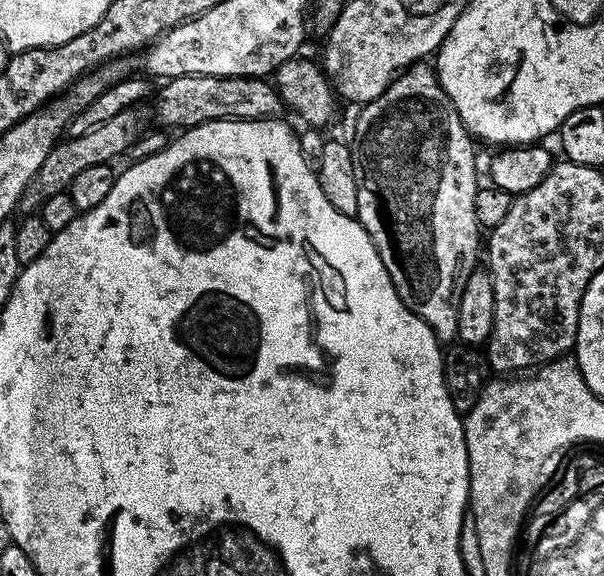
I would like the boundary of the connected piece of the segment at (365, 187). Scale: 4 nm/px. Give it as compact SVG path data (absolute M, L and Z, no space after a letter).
M420 62L411 65L410 68L398 73L392 80L390 86L385 89L375 100L362 105L358 109L359 117L355 120L355 136L351 153L353 154L353 166L357 174L357 219L359 224L371 236L373 246L385 262L385 270L389 270L389 278L405 306L417 318L421 318L433 330L433 334L441 342L451 342L459 335L457 330L457 306L461 306L461 290L465 290L465 282L469 282L469 274L476 271L478 262L481 260L481 229L477 222L475 213L475 196L479 193L481 181L475 173L475 147L476 141L473 139L467 127L461 122L449 94L439 81L439 75L435 72L430 63Z

